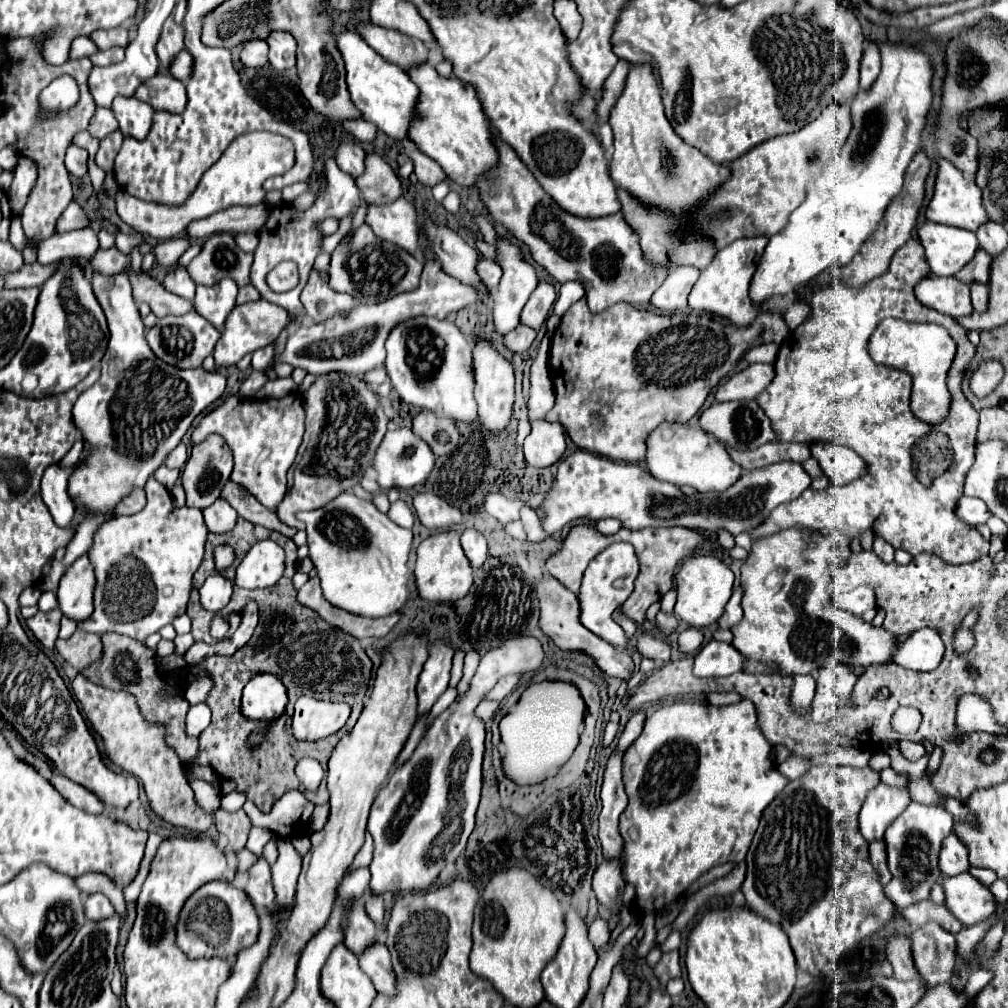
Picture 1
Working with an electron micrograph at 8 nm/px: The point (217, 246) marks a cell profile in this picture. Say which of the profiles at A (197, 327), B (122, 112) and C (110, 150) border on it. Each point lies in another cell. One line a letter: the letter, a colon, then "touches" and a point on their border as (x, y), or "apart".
A: apart
B: apart
C: apart

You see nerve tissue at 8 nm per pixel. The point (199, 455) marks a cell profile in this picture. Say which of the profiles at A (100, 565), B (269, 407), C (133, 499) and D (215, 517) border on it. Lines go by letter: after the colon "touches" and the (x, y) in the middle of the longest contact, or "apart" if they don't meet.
A: touches (193, 506)
B: touches (225, 442)
C: apart
D: touches (211, 503)

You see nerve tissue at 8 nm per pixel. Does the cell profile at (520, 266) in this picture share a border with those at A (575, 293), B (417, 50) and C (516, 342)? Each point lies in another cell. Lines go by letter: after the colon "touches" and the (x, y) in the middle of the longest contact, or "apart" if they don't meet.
A: apart
B: apart
C: touches (513, 329)

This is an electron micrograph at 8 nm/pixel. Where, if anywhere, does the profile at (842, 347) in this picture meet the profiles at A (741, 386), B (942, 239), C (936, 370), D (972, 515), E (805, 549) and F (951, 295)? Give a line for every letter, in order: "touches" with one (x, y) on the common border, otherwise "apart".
A: touches (769, 383)
B: touches (924, 255)
C: touches (909, 373)
D: touches (960, 516)
E: touches (777, 533)
F: touches (928, 306)

